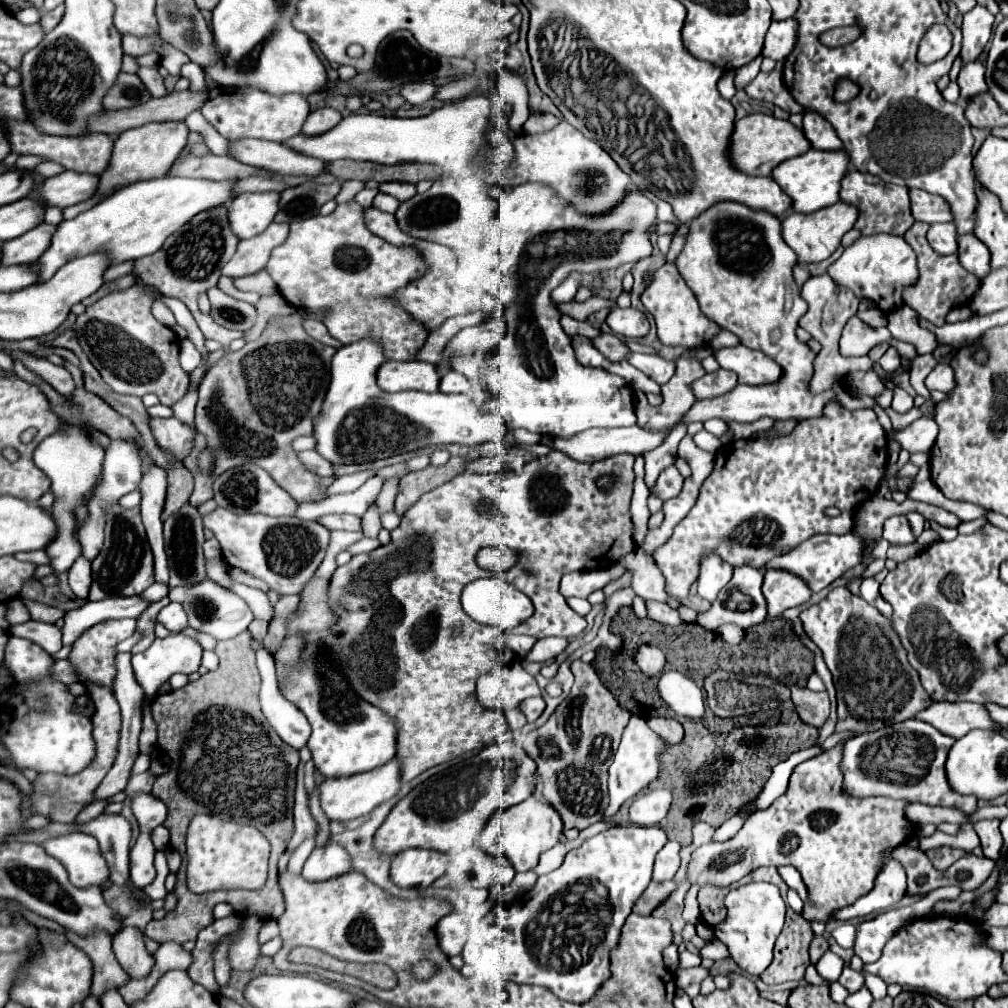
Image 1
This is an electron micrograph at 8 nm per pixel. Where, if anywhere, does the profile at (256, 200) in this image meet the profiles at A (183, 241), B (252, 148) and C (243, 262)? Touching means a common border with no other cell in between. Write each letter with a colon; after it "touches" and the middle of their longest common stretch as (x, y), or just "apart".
A: touches (231, 225)
B: apart
C: touches (257, 234)

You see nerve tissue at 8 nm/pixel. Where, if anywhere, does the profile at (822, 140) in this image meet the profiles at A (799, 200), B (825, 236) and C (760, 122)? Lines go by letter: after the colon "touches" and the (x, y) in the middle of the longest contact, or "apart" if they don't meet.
A: touches (826, 150)
B: apart
C: touches (806, 138)

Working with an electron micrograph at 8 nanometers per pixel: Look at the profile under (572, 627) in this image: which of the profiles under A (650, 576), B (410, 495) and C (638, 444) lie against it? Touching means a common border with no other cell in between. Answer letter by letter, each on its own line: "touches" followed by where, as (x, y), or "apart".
A: touches (625, 554)
B: touches (432, 489)
C: touches (592, 461)

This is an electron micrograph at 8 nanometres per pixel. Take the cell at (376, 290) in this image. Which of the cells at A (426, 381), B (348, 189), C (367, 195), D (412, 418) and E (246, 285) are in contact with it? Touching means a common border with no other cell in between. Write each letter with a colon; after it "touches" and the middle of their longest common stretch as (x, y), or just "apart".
A: touches (400, 361)
B: touches (345, 202)
C: touches (357, 203)
D: touches (369, 338)
E: touches (273, 280)

